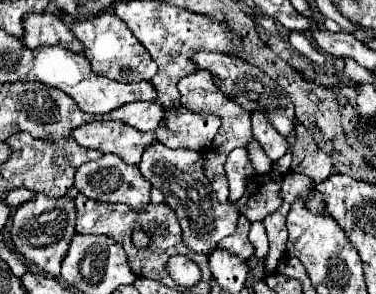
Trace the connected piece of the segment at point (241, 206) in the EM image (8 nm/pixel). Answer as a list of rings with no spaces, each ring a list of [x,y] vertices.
[[[272,162],[272,172],[250,178],[244,196],[234,204],[238,212],[250,222],[264,220],[268,214],[274,214],[282,206],[282,180],[286,174],[278,170],[278,164]]]

